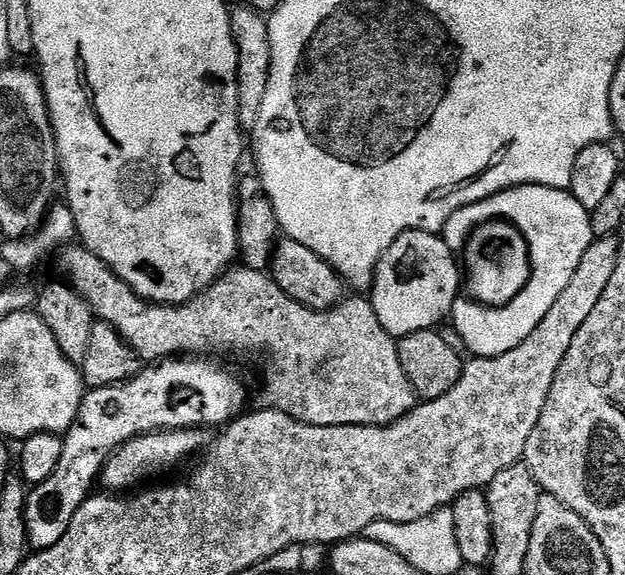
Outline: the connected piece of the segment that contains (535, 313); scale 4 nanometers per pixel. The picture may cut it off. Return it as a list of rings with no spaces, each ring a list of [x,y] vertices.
[[[524,184],[501,193],[496,203],[502,208],[514,208],[509,219],[525,236],[526,245],[530,247],[530,277],[521,294],[503,308],[487,308],[470,298],[455,303],[452,313],[454,328],[462,339],[461,347],[466,347],[474,358],[503,356],[516,350],[516,346],[520,346],[520,342],[544,322],[544,314],[548,314],[556,298],[564,294],[568,282],[572,282],[572,274],[576,274],[576,266],[580,266],[580,258],[584,258],[588,246],[596,239],[591,213],[580,206],[569,191],[561,188]]]

